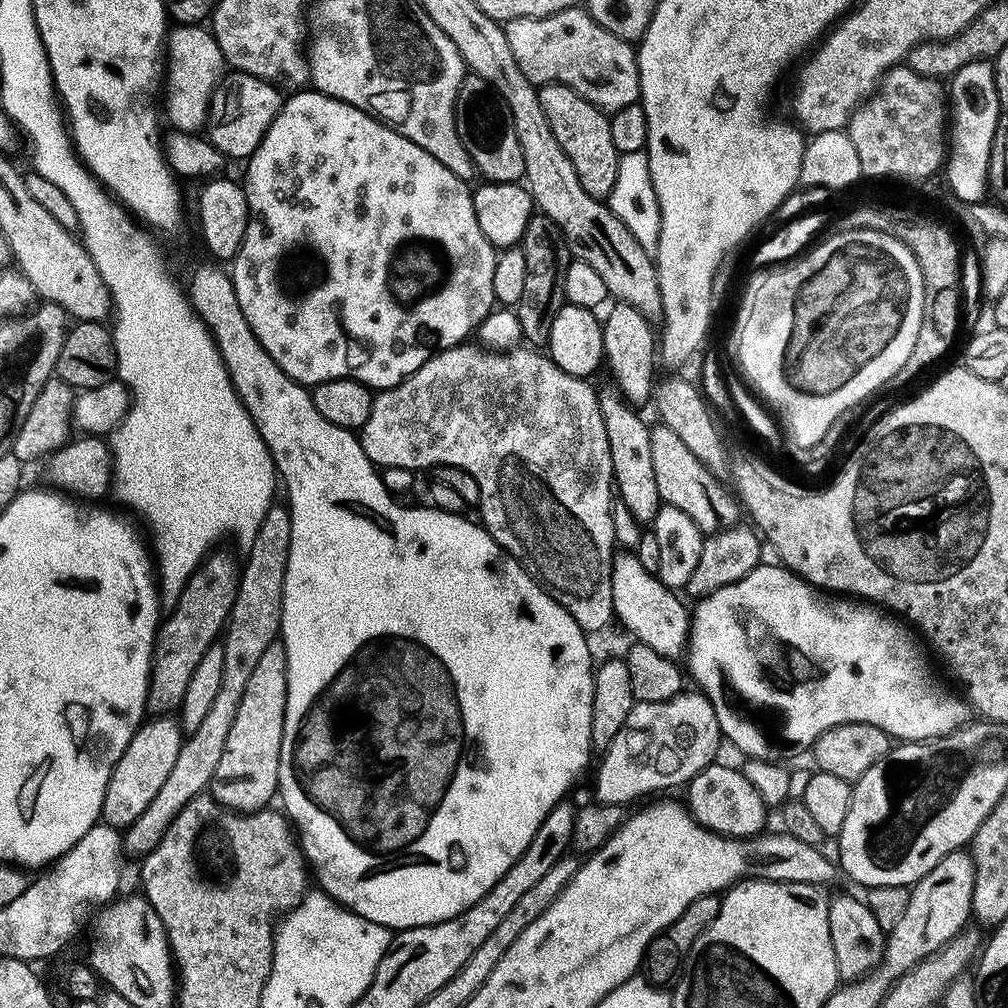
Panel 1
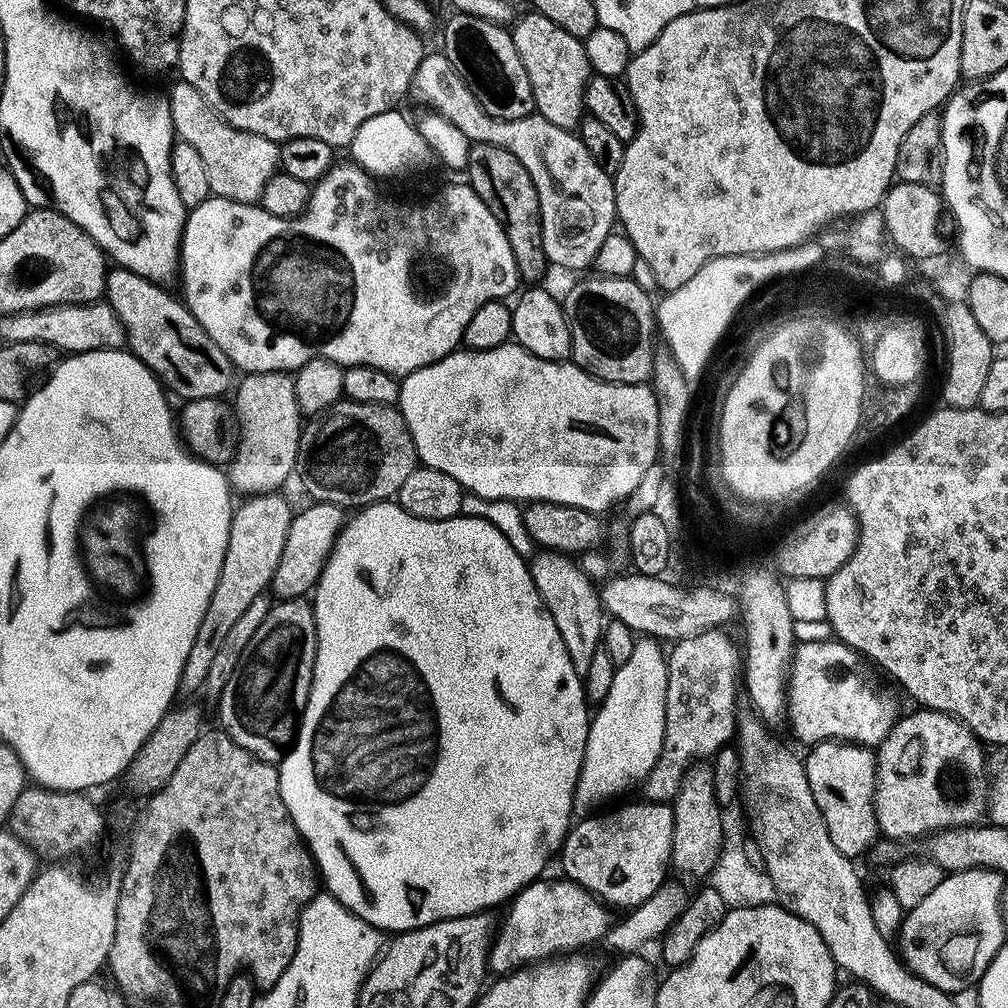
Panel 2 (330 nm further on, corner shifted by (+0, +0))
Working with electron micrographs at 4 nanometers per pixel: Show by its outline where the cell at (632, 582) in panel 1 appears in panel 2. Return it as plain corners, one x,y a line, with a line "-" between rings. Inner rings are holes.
839,639
800,642
793,647
792,662
789,665
789,679
786,688
786,720
792,723
792,732
804,746
821,744
823,740
842,740
845,744
862,744
875,749
890,734
902,715
902,709
888,692
879,692
859,672
861,657
856,649
849,648

